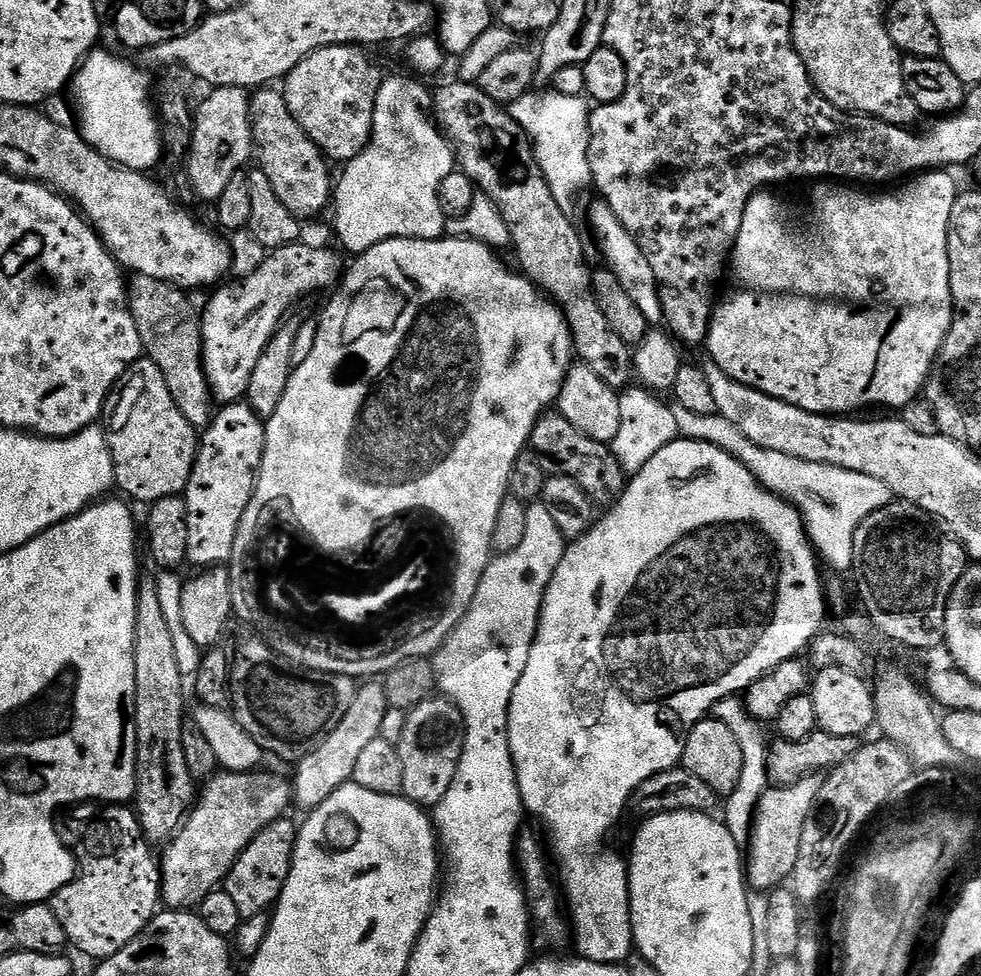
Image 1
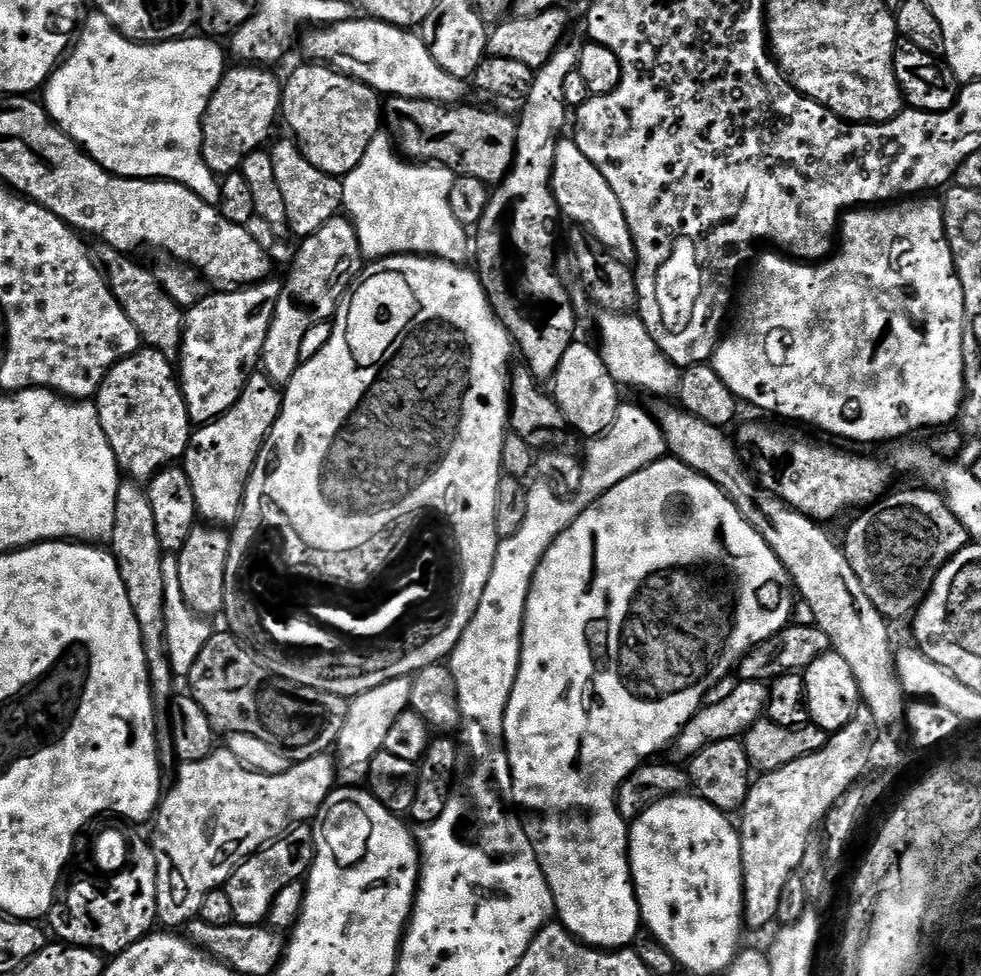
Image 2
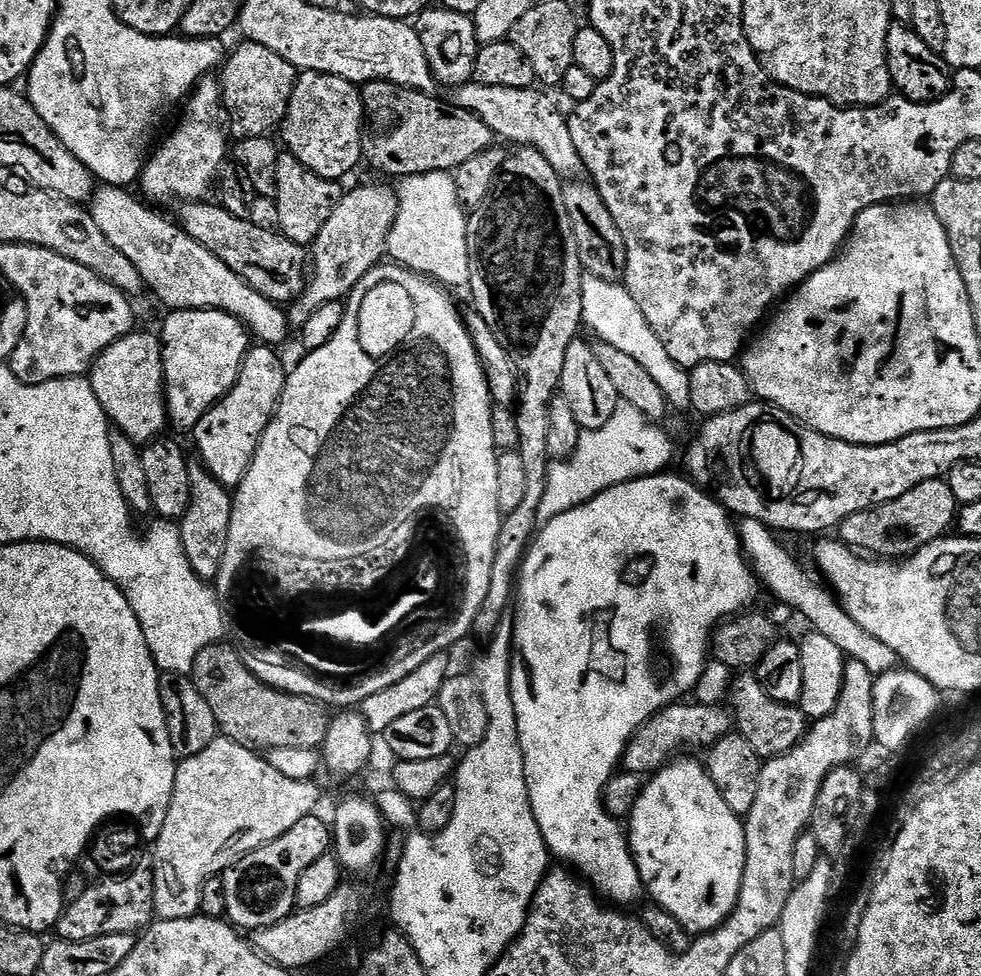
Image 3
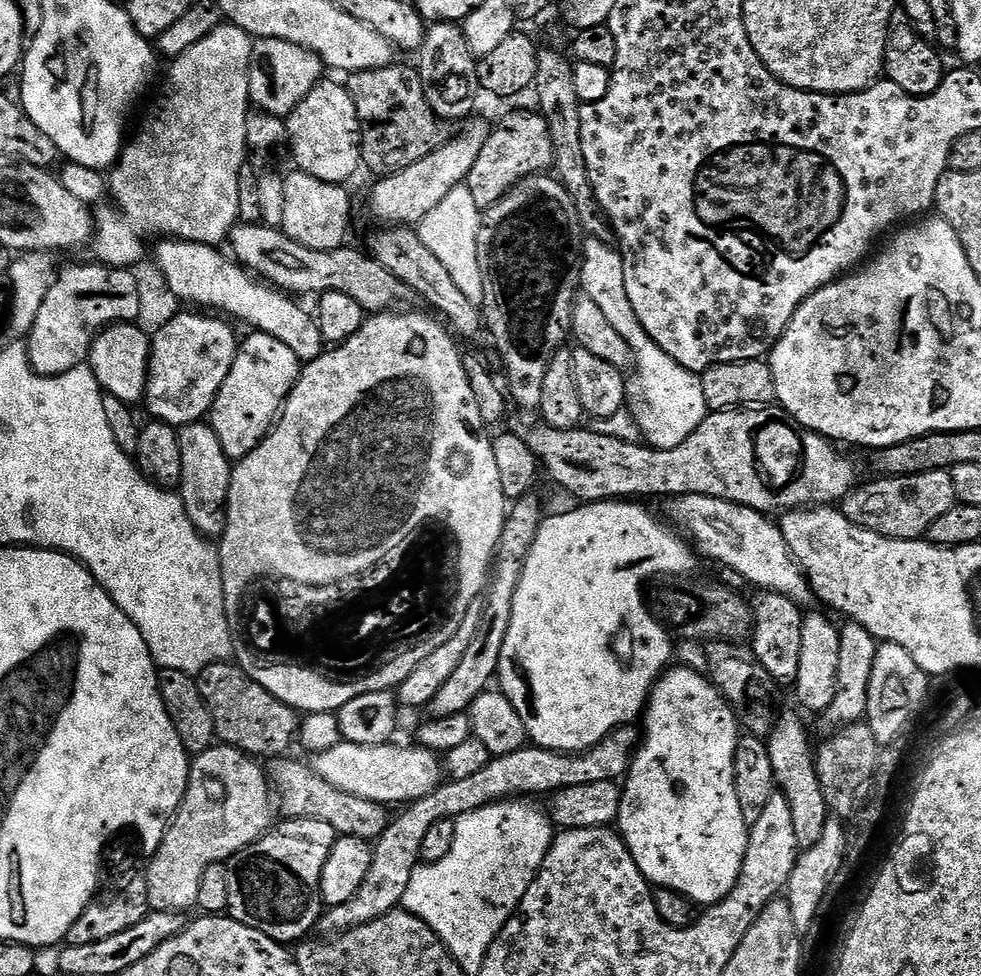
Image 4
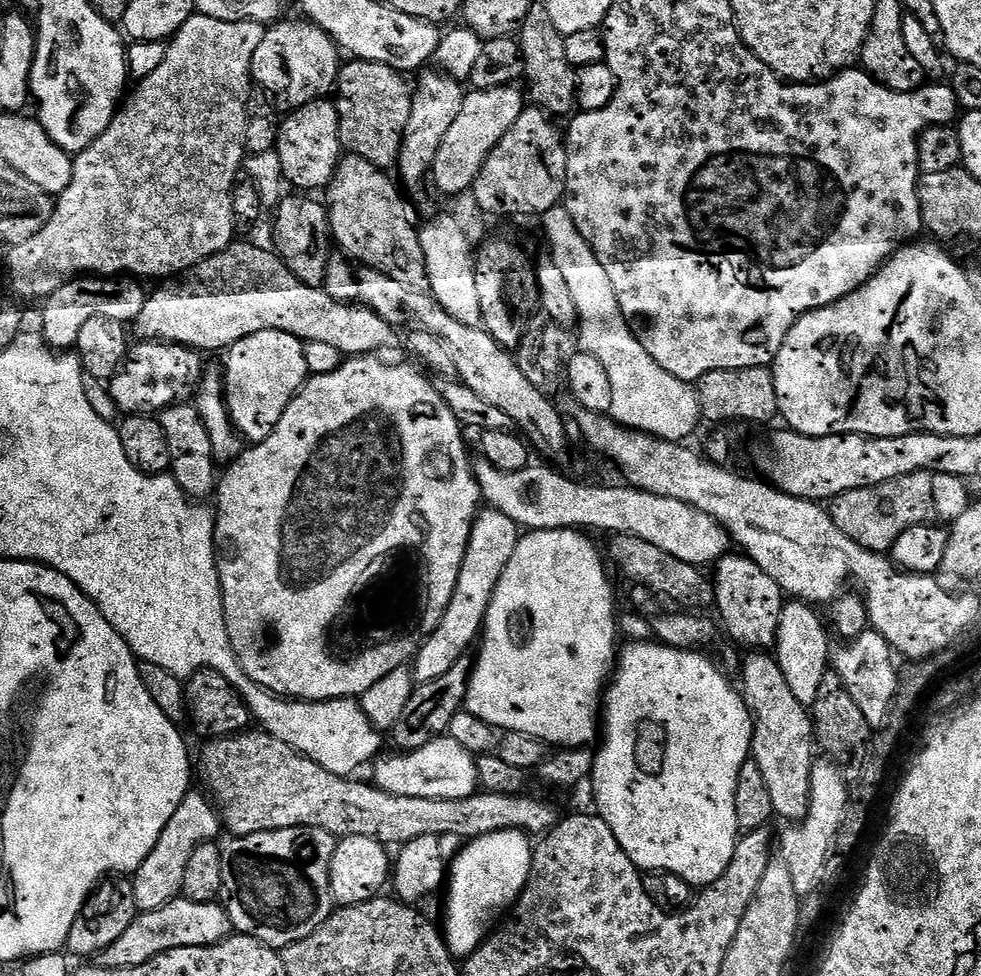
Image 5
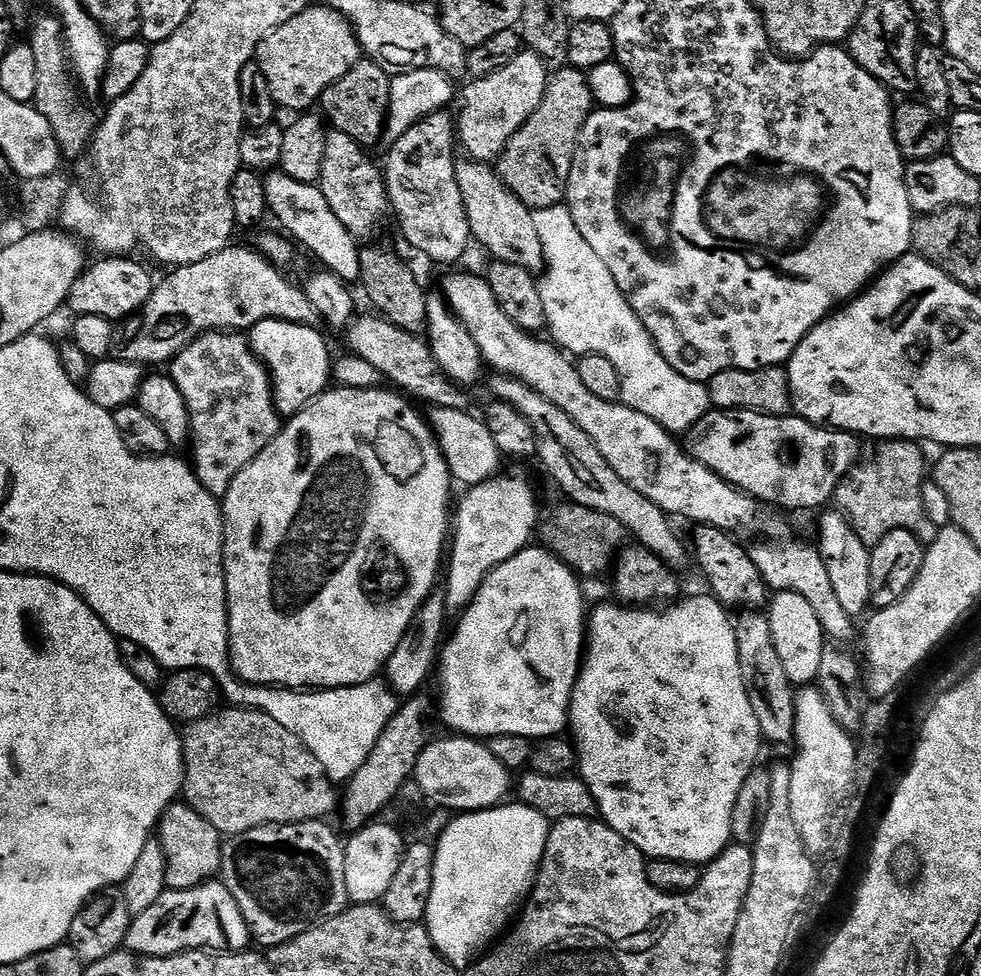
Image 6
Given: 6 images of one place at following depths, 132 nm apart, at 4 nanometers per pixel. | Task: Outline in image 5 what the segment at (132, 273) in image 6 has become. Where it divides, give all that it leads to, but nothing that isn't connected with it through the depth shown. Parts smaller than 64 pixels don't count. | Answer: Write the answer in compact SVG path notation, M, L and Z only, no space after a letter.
M84 274L69 279L43 301L44 328L42 335L53 350L72 350L78 342L78 333L90 318L114 318L125 322L135 321L142 310L146 292L140 289L141 281L136 278L117 278L115 276L97 276Z

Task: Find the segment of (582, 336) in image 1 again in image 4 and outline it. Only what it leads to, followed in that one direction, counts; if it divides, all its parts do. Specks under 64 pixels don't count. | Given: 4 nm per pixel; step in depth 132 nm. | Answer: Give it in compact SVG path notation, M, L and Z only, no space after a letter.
M393 62L384 68L375 68L365 72L354 72L347 77L346 87L350 98L354 98L354 106L360 119L360 154L366 168L377 172L377 177L383 178L393 172L401 172L406 166L414 166L422 158L426 158L434 149L440 147L441 121L432 112L432 107L426 102L424 87L420 81L419 71L415 67L407 68L404 64Z

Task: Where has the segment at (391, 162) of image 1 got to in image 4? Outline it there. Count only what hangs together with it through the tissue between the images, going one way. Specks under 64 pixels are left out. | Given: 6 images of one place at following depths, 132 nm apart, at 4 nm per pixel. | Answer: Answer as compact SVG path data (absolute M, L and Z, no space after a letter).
M463 184L446 194L446 198L423 217L416 230L426 250L430 250L430 254L434 254L434 258L446 266L450 278L454 278L454 286L458 286L458 290L462 290L462 294L466 294L466 298L478 306L483 302L482 266L478 266L477 238L481 219L481 209L471 197L468 186Z

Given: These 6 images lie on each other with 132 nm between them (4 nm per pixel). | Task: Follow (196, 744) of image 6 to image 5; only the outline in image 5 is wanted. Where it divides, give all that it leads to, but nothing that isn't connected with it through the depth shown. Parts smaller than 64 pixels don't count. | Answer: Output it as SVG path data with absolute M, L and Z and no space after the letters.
M245 730L235 736L209 739L200 760L198 756L199 775L200 772L204 775L209 788L207 791L214 797L223 825L227 831L228 828L232 831L233 837L287 828L321 828L337 838L341 836L374 838L385 846L393 846L392 844L402 846L426 834L434 834L441 838L464 836L463 839L469 841L498 830L512 829L526 832L532 838L543 838L558 823L555 806L548 800L539 800L536 796L528 796L529 794L515 796L477 790L470 798L402 798L402 794L390 794L376 787L375 783L359 784L356 778L330 774L330 770L318 766L318 762L286 746L286 742L274 738L269 732L252 731Z

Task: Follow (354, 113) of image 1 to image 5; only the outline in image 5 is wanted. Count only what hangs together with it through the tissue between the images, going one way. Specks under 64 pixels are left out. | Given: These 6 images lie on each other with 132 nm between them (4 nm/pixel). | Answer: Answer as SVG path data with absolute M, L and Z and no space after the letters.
M321 98L312 100L302 107L289 111L289 116L283 117L276 133L276 147L274 151L278 158L282 158L282 174L289 185L296 190L312 190L308 188L327 189L328 184L334 178L336 167L342 159L342 145L340 143L340 114L335 103L331 99Z

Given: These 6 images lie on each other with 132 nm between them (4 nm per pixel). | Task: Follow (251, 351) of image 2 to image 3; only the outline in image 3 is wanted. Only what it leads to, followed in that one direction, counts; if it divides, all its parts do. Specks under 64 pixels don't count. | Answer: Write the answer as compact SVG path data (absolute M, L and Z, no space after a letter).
M182 308L167 313L164 329L159 329L164 367L164 401L168 407L168 423L171 431L195 433L198 422L238 382L242 362L250 347L250 333L243 322L217 308Z

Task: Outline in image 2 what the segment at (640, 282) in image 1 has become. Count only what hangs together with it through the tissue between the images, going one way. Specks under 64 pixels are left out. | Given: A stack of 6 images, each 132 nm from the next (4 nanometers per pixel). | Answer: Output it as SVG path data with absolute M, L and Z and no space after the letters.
M561 139L556 146L556 157L552 163L552 191L556 193L556 201L561 213L573 221L596 241L597 245L608 249L623 263L631 263L636 256L636 247L630 234L630 226L626 226L626 214L622 214L622 205L614 190L610 190L610 182L602 178L598 166L578 150L575 139Z

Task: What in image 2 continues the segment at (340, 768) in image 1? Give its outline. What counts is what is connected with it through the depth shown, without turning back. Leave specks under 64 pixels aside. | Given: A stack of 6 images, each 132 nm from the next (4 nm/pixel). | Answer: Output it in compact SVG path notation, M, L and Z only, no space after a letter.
M395 676L348 700L346 722L342 722L342 734L338 734L334 745L334 756L341 769L366 766L373 756L384 751L386 734L393 728L398 714L409 711L411 689L409 677Z

